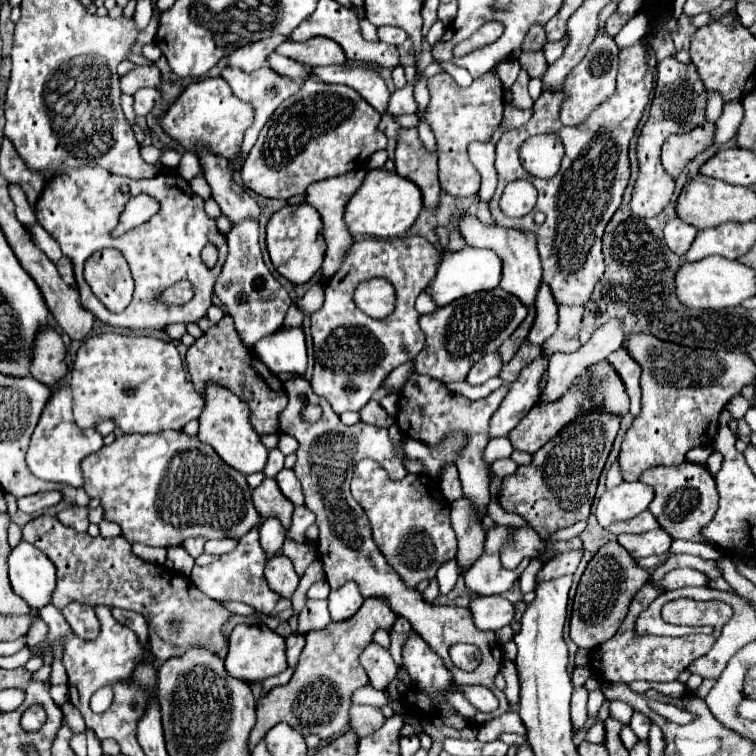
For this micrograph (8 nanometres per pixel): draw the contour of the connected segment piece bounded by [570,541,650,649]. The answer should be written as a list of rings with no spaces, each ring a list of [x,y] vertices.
[[[610,541],[604,547],[600,547],[600,551],[588,563],[574,597],[570,617],[570,639],[580,649],[592,649],[608,641],[618,631],[622,619],[626,617],[632,597],[648,579],[650,579],[648,571],[638,567],[636,561],[628,555],[628,551],[622,549],[618,541]]]

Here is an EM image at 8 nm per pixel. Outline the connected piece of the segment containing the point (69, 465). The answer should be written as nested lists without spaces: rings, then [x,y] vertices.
[[[60,385],[48,399],[48,403],[42,411],[42,417],[32,433],[30,449],[26,455],[26,463],[28,463],[30,471],[44,481],[54,481],[54,483],[62,481],[62,483],[78,489],[84,483],[82,471],[80,471],[80,461],[86,455],[96,453],[98,449],[102,449],[102,437],[94,429],[80,429],[74,423],[72,391],[68,385]]]

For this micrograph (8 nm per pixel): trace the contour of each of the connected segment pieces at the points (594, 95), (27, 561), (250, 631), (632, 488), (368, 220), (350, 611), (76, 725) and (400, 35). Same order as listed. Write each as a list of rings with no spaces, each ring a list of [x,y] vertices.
[[[596,35],[586,57],[568,73],[568,77],[564,79],[564,85],[560,87],[560,93],[566,95],[560,105],[560,121],[564,125],[584,123],[584,119],[588,119],[588,115],[614,93],[616,71],[618,71],[618,47],[616,47],[614,39],[604,37],[604,35]]]
[[[20,541],[8,555],[8,575],[14,593],[30,607],[42,609],[50,603],[56,587],[56,567],[46,553],[38,553],[38,547]]]
[[[236,625],[228,637],[228,659],[226,671],[246,683],[264,681],[266,677],[278,675],[288,669],[286,663],[286,639],[264,625]]]
[[[640,481],[634,483],[620,483],[614,489],[604,491],[596,507],[596,519],[602,527],[608,527],[616,521],[632,519],[634,515],[648,509],[652,503],[654,489]]]
[[[374,169],[366,175],[362,187],[348,201],[344,221],[352,235],[372,235],[372,237],[388,239],[406,233],[414,225],[422,207],[424,207],[422,193],[416,183],[412,183],[406,177],[400,177],[394,171]]]
[[[346,583],[344,587],[330,591],[328,595],[328,609],[332,621],[344,621],[350,619],[362,605],[364,597],[360,595],[356,583]]]
[[[64,703],[62,705],[62,713],[64,713],[64,717],[66,717],[66,721],[68,721],[70,729],[72,729],[72,733],[82,733],[86,729],[80,711],[72,703]]]
[[[380,27],[378,29],[378,39],[386,41],[390,45],[402,45],[406,41],[406,37],[408,35],[402,29],[398,29],[398,27]]]

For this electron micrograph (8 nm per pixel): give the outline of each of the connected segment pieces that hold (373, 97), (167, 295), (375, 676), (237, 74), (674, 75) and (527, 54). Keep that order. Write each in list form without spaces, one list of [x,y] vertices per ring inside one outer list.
[[[330,65],[330,67],[312,67],[310,77],[322,83],[344,83],[352,89],[356,89],[378,113],[386,113],[386,103],[390,99],[390,93],[386,89],[384,79],[364,67],[352,67],[352,65]]]
[[[178,281],[168,291],[164,291],[164,299],[168,303],[178,303],[178,305],[188,303],[188,299],[192,299],[192,295],[194,295],[194,291],[192,291],[190,281]]]
[[[370,643],[364,653],[360,655],[360,665],[364,667],[368,681],[372,687],[384,691],[388,687],[388,683],[396,677],[398,667],[394,665],[390,653],[386,649],[382,649],[376,643]]]
[[[266,65],[260,67],[258,71],[252,71],[252,73],[246,73],[246,71],[234,69],[234,67],[224,67],[222,73],[220,73],[220,77],[230,85],[230,89],[234,91],[234,95],[236,95],[238,99],[242,99],[242,101],[246,101],[248,105],[254,107],[254,125],[246,131],[244,141],[242,141],[242,147],[240,147],[240,151],[238,151],[238,155],[236,155],[236,161],[238,161],[238,163],[244,163],[246,155],[250,153],[252,145],[256,143],[256,137],[258,137],[260,129],[266,125],[266,121],[270,119],[270,115],[276,111],[276,107],[278,107],[284,99],[288,99],[290,95],[294,95],[294,93],[300,89],[300,85],[294,83],[292,79],[280,77],[278,73],[274,73],[274,71],[272,71],[270,67],[266,67]]]
[[[670,57],[662,59],[658,63],[656,79],[658,79],[658,83],[656,83],[650,115],[648,115],[648,121],[644,123],[642,133],[636,141],[636,155],[638,155],[640,173],[634,183],[630,207],[638,217],[654,217],[666,209],[666,205],[674,193],[674,181],[670,179],[670,175],[666,175],[662,161],[660,161],[662,143],[666,141],[668,135],[686,133],[686,131],[692,131],[694,127],[698,127],[704,121],[706,99],[708,99],[706,87],[698,75],[698,69],[694,69],[694,63],[670,65]]]
[[[522,51],[522,55],[520,55],[518,61],[520,61],[522,69],[528,71],[530,77],[542,77],[544,71],[546,71],[546,67],[548,67],[542,51]]]

